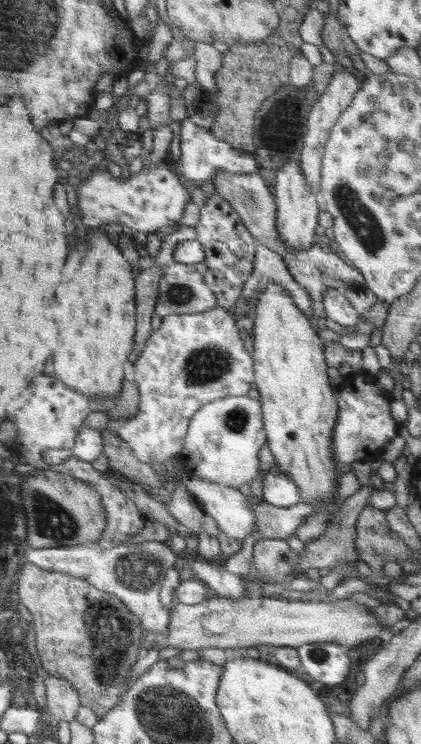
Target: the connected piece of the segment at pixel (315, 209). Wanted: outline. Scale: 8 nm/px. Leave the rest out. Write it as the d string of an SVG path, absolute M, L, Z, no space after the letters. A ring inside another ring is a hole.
M288 159L278 169L276 183L274 185L274 204L276 208L276 226L278 226L279 238L292 252L306 250L320 238L318 216L322 210L319 195L308 190L306 178L300 170L298 160Z

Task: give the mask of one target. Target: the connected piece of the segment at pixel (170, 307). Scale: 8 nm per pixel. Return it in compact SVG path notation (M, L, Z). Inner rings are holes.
M173 261L158 282L155 314L164 318L170 315L189 315L206 312L216 307L216 296L204 282L194 265Z

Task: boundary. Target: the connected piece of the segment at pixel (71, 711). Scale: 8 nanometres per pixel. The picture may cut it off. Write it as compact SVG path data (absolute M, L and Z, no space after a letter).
M53 676L46 678L43 684L46 702L42 705L42 710L45 716L58 721L74 720L82 707L78 692L66 680L56 679Z

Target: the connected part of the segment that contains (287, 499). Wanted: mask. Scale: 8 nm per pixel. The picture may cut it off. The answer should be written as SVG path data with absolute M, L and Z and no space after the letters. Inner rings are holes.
M278 466L270 469L264 477L263 484L263 496L268 504L288 508L288 506L294 506L301 501L298 486L286 477Z

